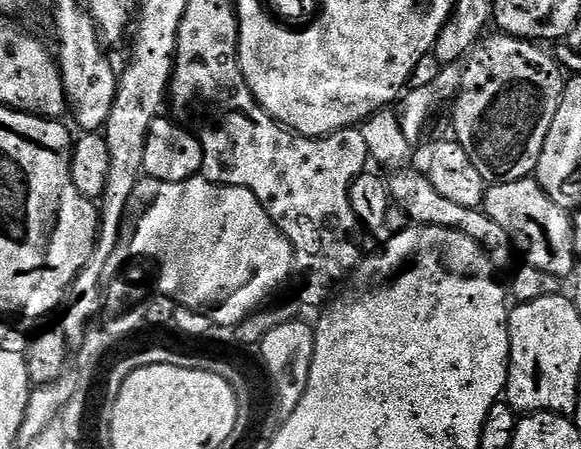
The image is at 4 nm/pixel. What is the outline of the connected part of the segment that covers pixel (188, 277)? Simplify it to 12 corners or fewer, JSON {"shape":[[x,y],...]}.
{"shape":[[143,179],[121,249],[239,327],[292,276],[253,191]]}

